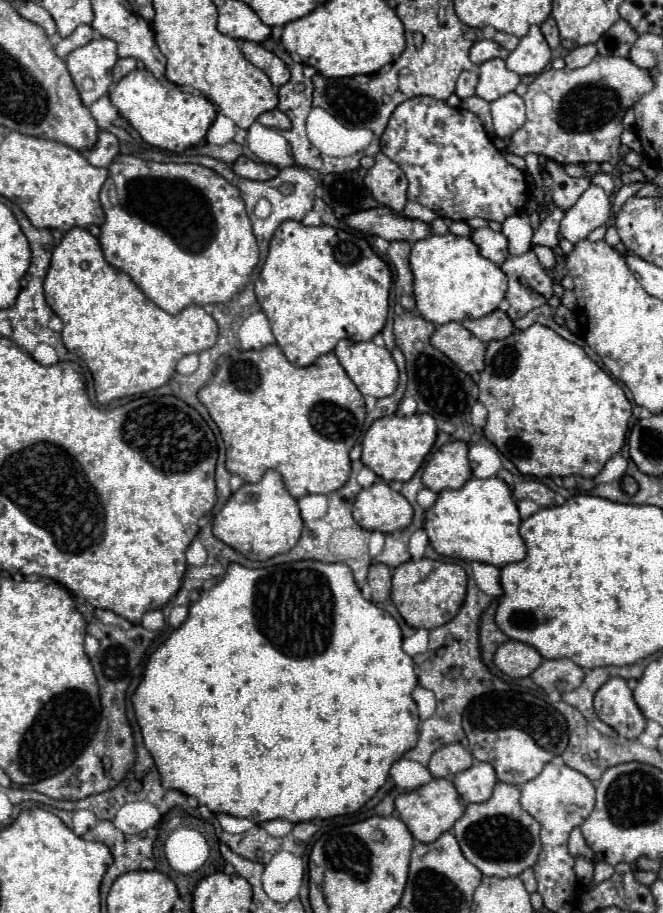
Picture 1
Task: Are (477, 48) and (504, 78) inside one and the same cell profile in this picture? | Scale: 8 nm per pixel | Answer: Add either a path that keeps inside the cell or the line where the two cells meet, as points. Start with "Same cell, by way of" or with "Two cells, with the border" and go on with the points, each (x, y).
Two cells, with the border (478, 67), (482, 65), (482, 63), (490, 61), (490, 59), (500, 58), (505, 60)

